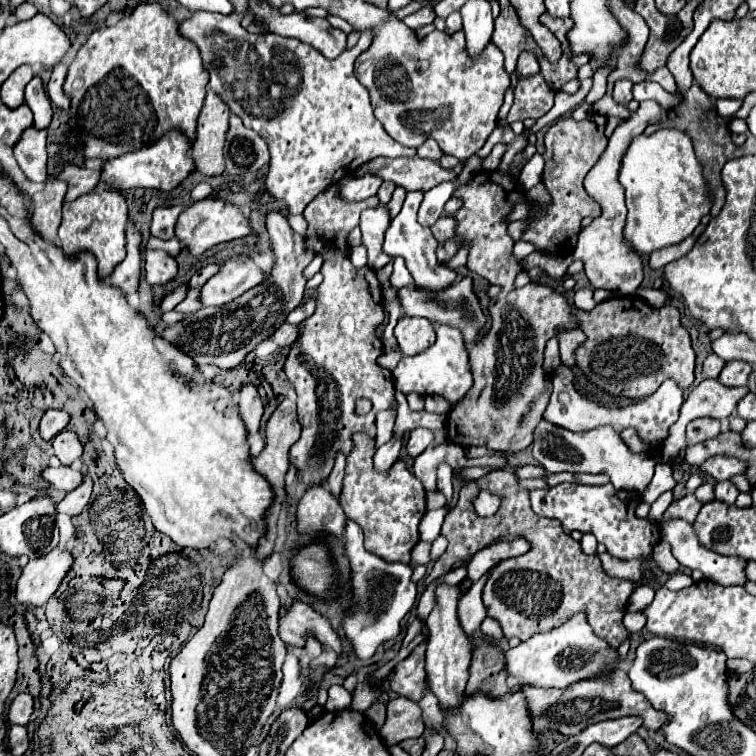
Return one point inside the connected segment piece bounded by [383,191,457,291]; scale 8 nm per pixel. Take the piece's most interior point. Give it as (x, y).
(405, 237)

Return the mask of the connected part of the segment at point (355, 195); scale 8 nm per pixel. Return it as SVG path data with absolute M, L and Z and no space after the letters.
M365 173L357 179L347 179L341 185L341 197L347 201L363 201L371 195L377 195L381 183L383 183L383 179L377 175L371 175L371 173Z

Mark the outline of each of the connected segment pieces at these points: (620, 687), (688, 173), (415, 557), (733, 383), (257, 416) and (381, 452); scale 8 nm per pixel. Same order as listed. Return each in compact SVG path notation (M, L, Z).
M623 669L611 671L607 677L599 679L589 679L589 681L577 681L565 689L533 689L529 685L521 687L527 695L529 711L533 717L533 729L543 733L549 729L559 731L561 735L577 735L585 727L605 721L605 719L615 719L615 717L625 717L625 715L639 715L645 721L645 727L651 731L659 731L661 725L665 723L667 715L663 711L657 711L651 707L651 703L635 689L631 689L631 681Z
M659 129L653 135L641 133L635 137L621 159L617 179L625 189L627 203L627 225L623 233L641 255L681 243L713 205L709 185L703 177L703 163L695 157L691 137L679 129Z
M425 541L417 543L415 549L411 551L411 567L417 565L417 563L427 565L429 563L429 553L431 553L431 543L425 543Z
M729 361L729 363L725 363L725 367L719 375L719 381L727 387L741 387L741 385L747 385L749 373L751 373L751 365L743 363L743 361Z
M243 383L241 389L239 389L239 411L243 415L247 431L255 433L259 429L264 405L259 393L257 393L257 387L253 383Z
M391 437L391 441L387 441L385 445L381 445L375 453L375 469L377 471L387 471L397 459L399 459L399 451L403 447L403 439L399 437Z

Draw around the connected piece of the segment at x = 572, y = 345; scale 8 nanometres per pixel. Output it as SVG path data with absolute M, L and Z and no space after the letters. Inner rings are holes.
M577 329L575 331L565 331L557 339L559 339L559 345L561 345L561 361L563 361L563 365L573 369L575 367L575 349L579 345L583 345L585 333L579 333Z

